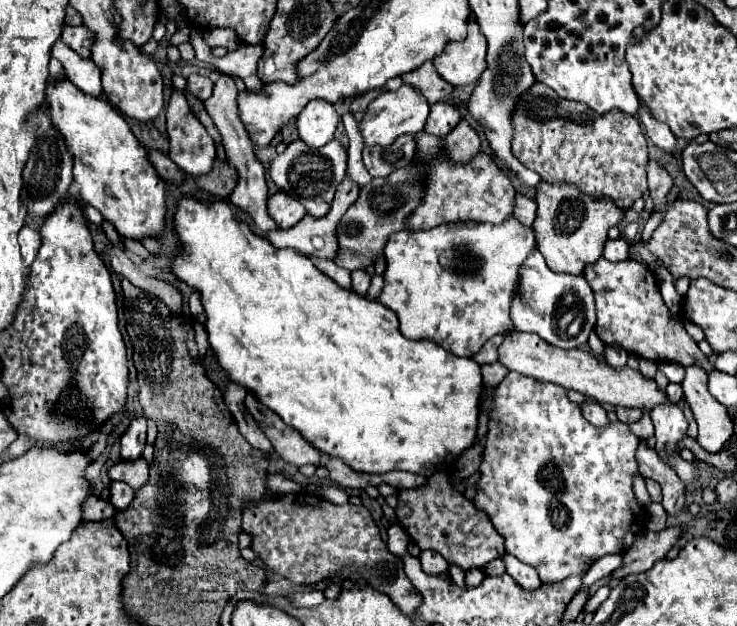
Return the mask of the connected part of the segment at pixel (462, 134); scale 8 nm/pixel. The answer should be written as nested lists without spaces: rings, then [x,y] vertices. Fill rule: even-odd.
[[[460,120],[458,126],[446,136],[446,150],[450,150],[450,158],[454,158],[454,162],[466,162],[470,154],[480,150],[480,138],[468,120]]]

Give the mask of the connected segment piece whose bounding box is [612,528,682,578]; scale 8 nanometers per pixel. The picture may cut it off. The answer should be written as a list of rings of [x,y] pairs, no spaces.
[[[666,528],[660,534],[656,532],[642,532],[634,546],[622,554],[622,566],[612,572],[614,578],[624,578],[626,574],[636,574],[636,572],[646,572],[652,568],[654,562],[662,560],[666,552],[676,544],[680,538],[680,528]]]

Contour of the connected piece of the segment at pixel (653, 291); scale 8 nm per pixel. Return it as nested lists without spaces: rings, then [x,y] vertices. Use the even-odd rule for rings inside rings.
[[[600,258],[598,262],[586,266],[584,276],[596,296],[596,334],[606,344],[618,344],[630,354],[650,358],[654,362],[680,362],[682,366],[700,366],[712,372],[708,356],[704,356],[698,344],[688,336],[682,326],[680,316],[670,316],[654,272],[634,260],[608,262]]]

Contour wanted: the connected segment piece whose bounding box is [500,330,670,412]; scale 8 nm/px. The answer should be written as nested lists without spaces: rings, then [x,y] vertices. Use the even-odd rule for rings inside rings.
[[[514,330],[512,334],[508,334],[504,342],[500,344],[500,362],[508,370],[516,370],[524,376],[532,376],[542,382],[552,382],[566,390],[578,390],[586,398],[594,398],[600,404],[606,402],[612,406],[638,408],[638,410],[650,412],[652,408],[670,402],[666,392],[658,390],[656,382],[650,378],[644,378],[640,370],[634,370],[630,366],[614,368],[606,360],[598,360],[594,354],[580,348],[562,350],[556,346],[550,346],[538,334],[530,334],[530,332]]]

